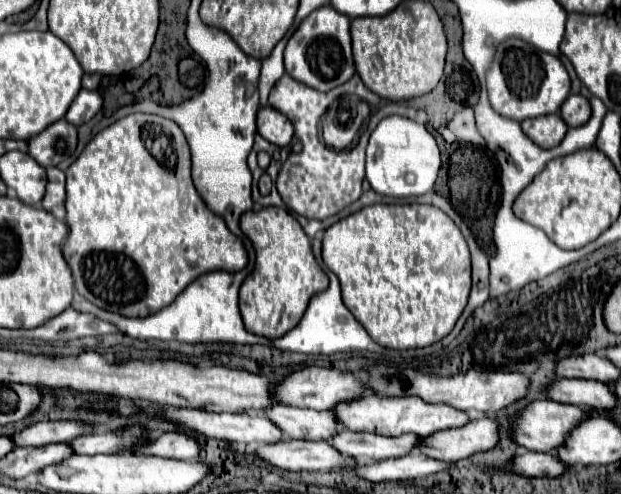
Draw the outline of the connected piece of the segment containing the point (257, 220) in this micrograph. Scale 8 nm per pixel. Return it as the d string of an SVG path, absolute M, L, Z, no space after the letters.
M268 206L258 212L250 210L240 218L240 228L256 250L256 268L240 288L242 320L248 332L274 340L300 322L310 298L326 290L330 282L312 254L310 238L284 208Z

